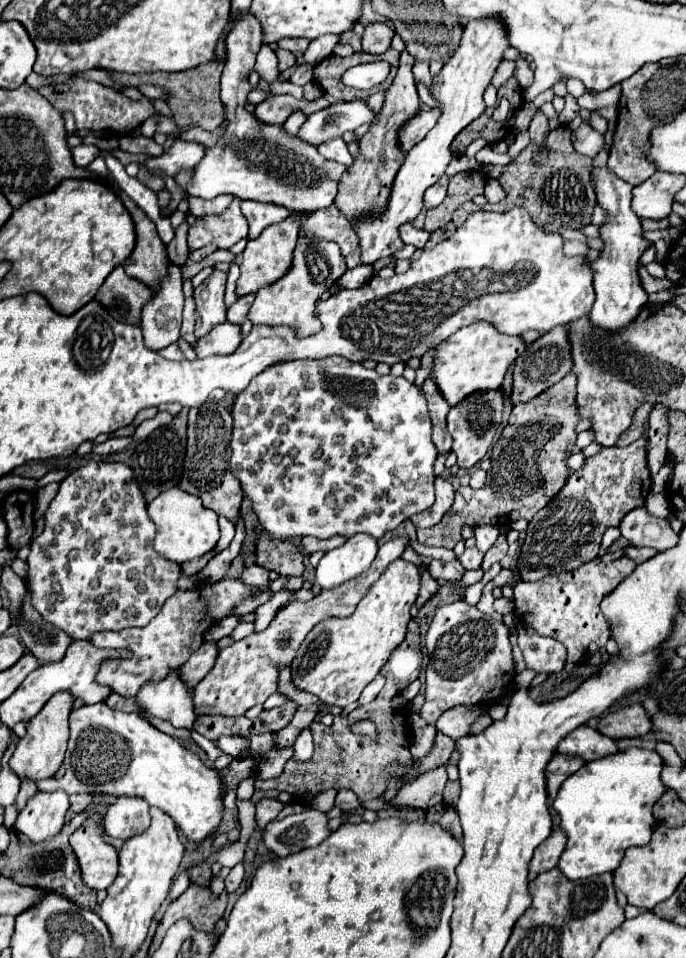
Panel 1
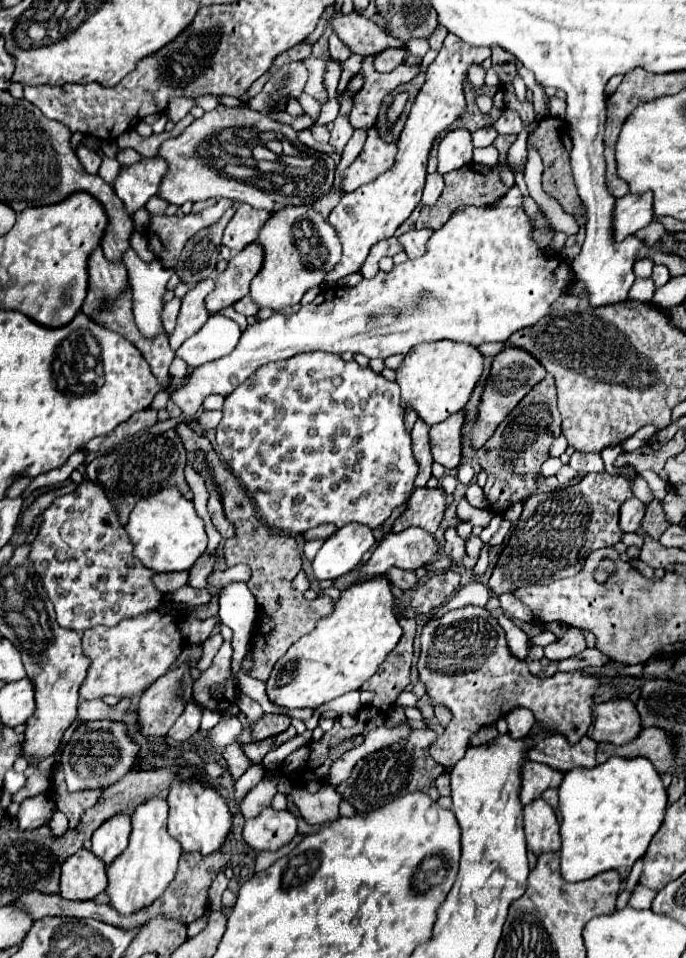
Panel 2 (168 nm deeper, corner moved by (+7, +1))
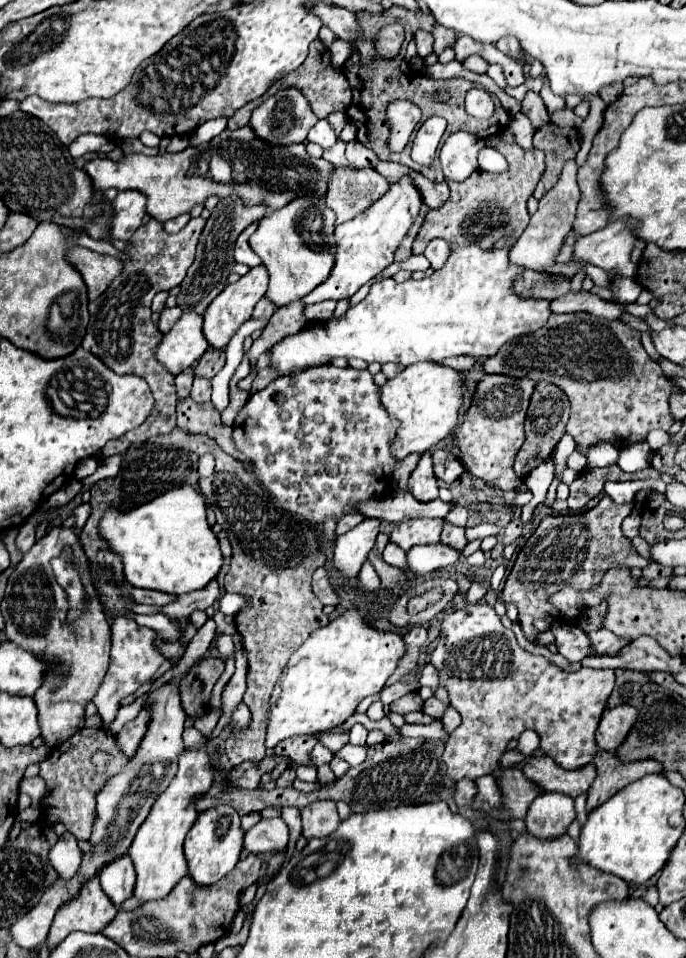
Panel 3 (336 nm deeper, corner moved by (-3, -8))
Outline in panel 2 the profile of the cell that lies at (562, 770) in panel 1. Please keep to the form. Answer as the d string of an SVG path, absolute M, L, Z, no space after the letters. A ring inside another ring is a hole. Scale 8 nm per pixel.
M527 761L521 769L521 803L529 805L541 797L541 793L549 787L559 787L563 781L563 773L553 771L549 765L541 765L535 761Z

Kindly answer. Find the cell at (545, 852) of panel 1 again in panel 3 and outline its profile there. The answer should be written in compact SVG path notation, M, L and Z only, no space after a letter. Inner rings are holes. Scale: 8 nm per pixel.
M543 792L539 798L535 798L535 802L531 802L525 824L537 838L557 838L567 832L575 818L577 812L573 798L559 792Z

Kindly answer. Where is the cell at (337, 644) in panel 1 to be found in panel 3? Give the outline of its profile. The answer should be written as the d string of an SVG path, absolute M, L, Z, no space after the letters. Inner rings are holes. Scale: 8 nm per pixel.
M347 610L325 628L311 632L305 644L289 658L269 698L265 746L275 748L281 740L317 736L341 726L355 714L363 698L383 690L403 652L405 642L399 634L371 628L357 610Z

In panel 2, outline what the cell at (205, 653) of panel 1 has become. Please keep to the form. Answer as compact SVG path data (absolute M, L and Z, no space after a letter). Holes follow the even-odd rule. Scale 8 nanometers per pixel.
M179 665L159 677L139 699L139 723L143 735L165 737L185 703L191 701L191 667Z

